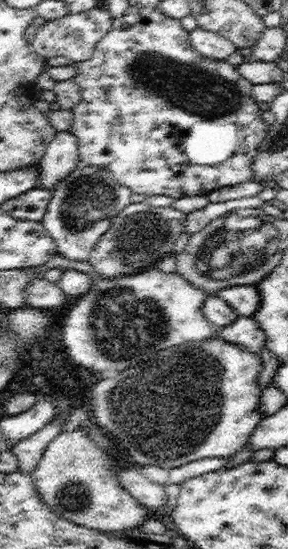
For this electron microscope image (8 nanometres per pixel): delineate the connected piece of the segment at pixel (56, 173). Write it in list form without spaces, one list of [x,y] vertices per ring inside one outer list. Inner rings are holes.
[[[73,130],[60,131],[56,140],[50,144],[42,167],[42,183],[56,190],[63,179],[69,178],[82,163],[80,140]]]

